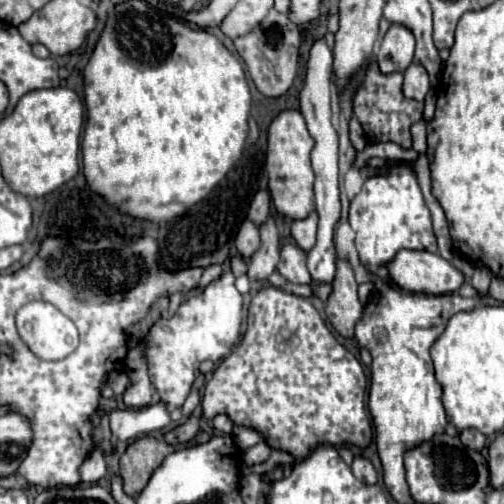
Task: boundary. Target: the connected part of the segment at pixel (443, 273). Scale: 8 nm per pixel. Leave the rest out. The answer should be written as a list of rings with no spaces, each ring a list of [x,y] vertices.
[[[418,250],[398,252],[388,264],[388,272],[400,288],[410,292],[450,294],[466,282],[466,276],[440,254]]]

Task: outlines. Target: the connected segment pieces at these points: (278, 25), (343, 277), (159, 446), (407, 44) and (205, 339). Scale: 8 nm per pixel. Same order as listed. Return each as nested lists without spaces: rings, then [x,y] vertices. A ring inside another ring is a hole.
[[[272,8],[258,26],[254,26],[248,34],[238,36],[234,40],[234,46],[238,54],[244,58],[254,86],[264,96],[282,96],[288,92],[298,68],[300,32],[298,26],[286,14],[280,14],[276,8]]]
[[[336,258],[336,276],[332,280],[332,292],[326,302],[326,316],[332,326],[346,338],[354,336],[354,326],[362,316],[362,304],[356,294],[358,282],[354,268],[346,258]]]
[[[154,436],[138,438],[134,444],[130,444],[120,458],[120,476],[124,480],[124,492],[132,498],[138,496],[148,484],[152,472],[172,452],[174,452],[174,446]]]
[[[392,24],[382,40],[376,60],[384,74],[404,72],[414,60],[414,34],[402,24]]]
[[[224,272],[218,280],[210,282],[200,296],[186,298],[172,318],[160,318],[142,338],[148,376],[156,388],[160,402],[168,412],[182,408],[186,396],[196,380],[196,368],[204,360],[222,360],[240,336],[242,322],[242,296],[234,286],[234,274]]]

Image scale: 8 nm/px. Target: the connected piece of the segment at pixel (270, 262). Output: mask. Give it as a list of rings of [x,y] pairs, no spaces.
[[[268,216],[268,220],[260,224],[260,238],[262,238],[262,244],[258,252],[250,258],[250,268],[248,268],[250,280],[268,278],[278,266],[280,236],[278,236],[278,226],[276,226],[274,216]]]

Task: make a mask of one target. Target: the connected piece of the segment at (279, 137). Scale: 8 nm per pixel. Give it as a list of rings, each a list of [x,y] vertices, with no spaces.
[[[282,110],[268,128],[268,150],[266,150],[266,172],[268,190],[278,214],[300,220],[306,218],[314,208],[314,172],[310,166],[310,150],[314,140],[310,138],[304,118],[298,110]]]

